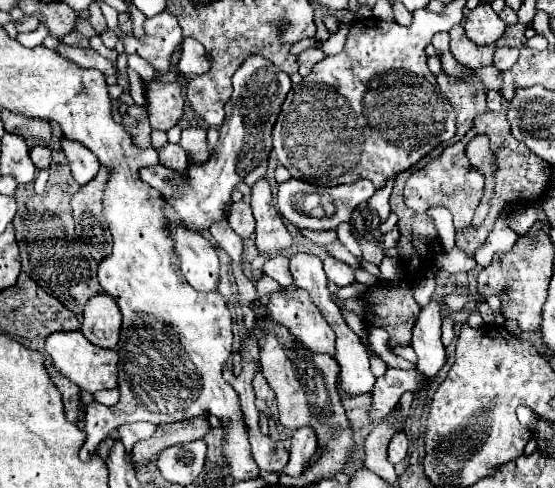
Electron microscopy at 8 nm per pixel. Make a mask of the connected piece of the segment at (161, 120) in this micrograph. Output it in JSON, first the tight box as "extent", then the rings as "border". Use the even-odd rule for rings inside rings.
{"extent":[148,80,184,132],"border":[[[176,80],[170,84],[148,82],[148,112],[150,112],[150,126],[154,130],[168,132],[174,128],[180,118],[184,116],[184,86]]]}

